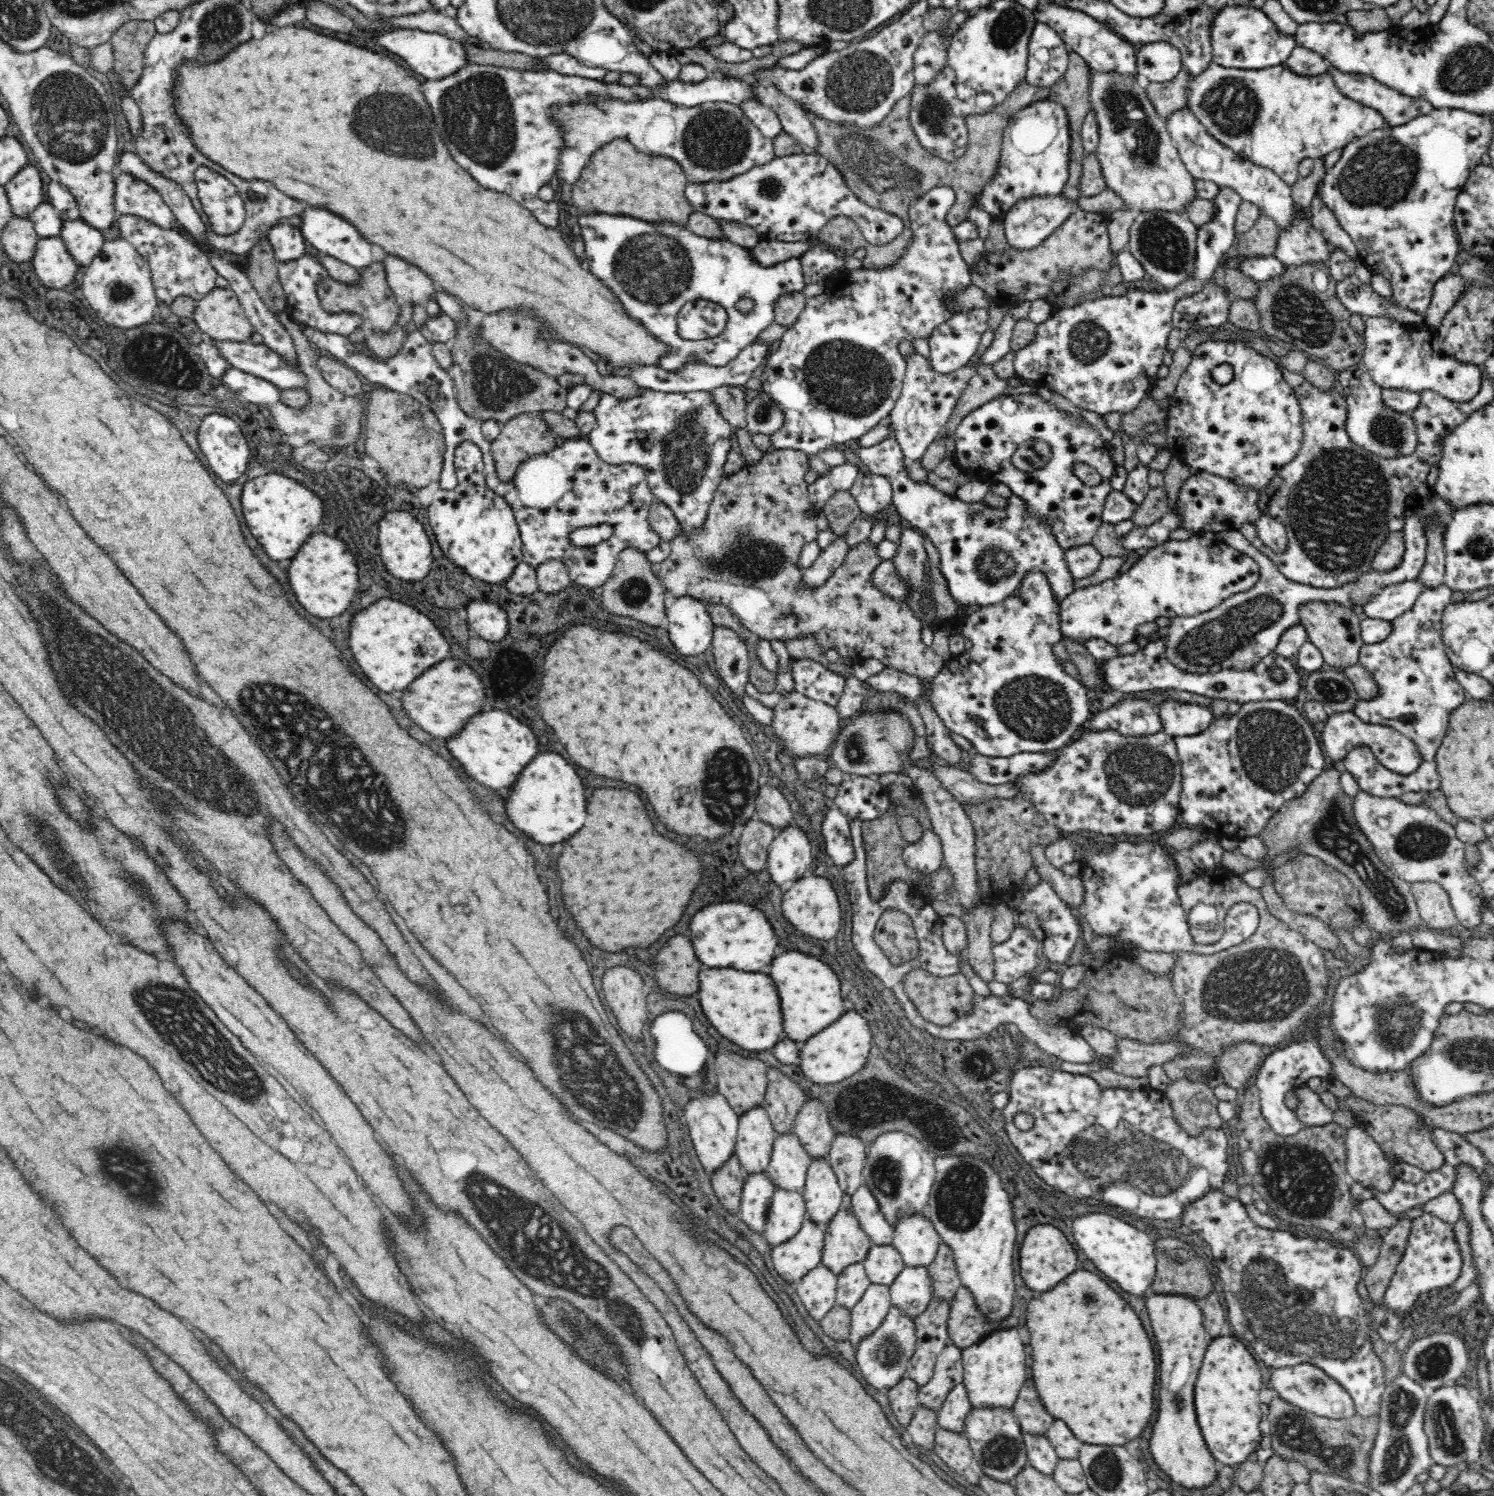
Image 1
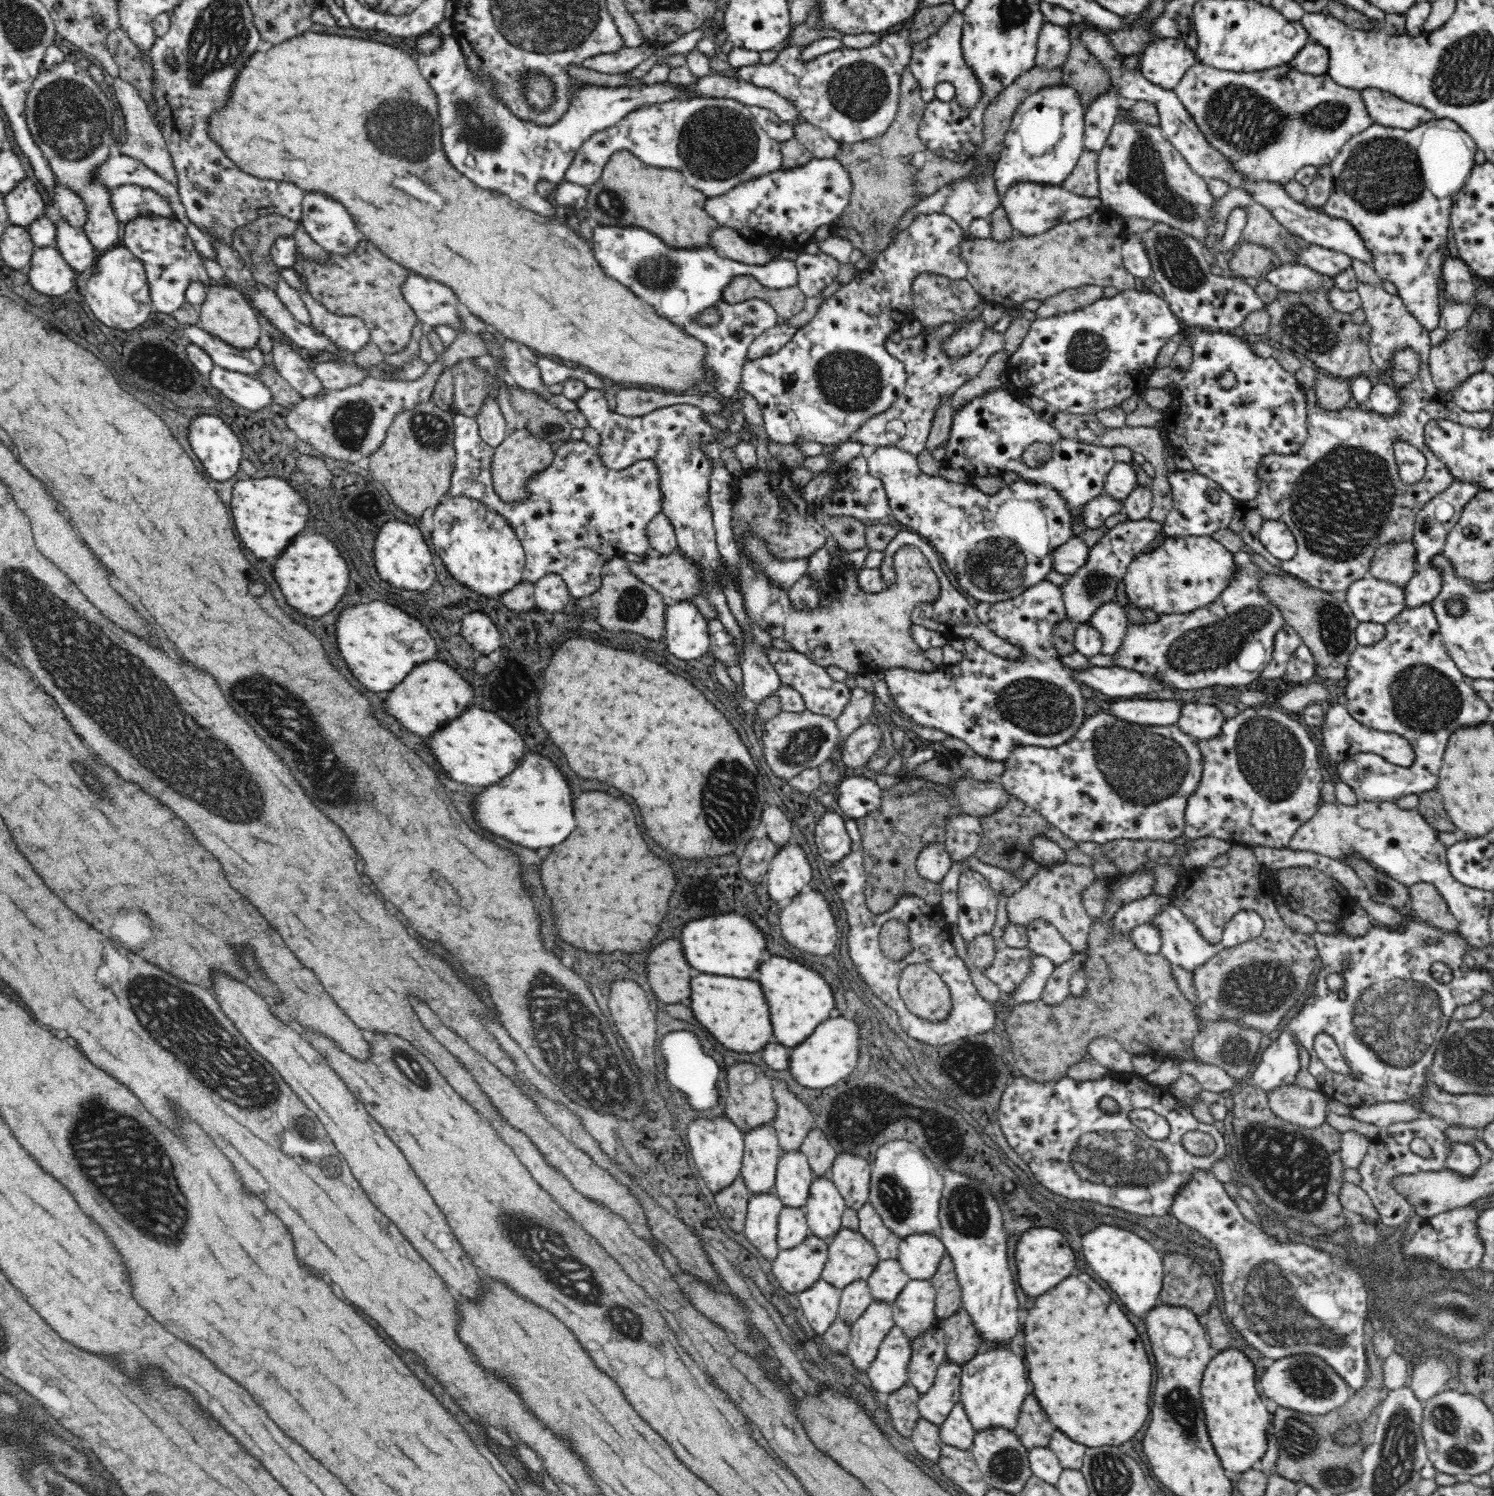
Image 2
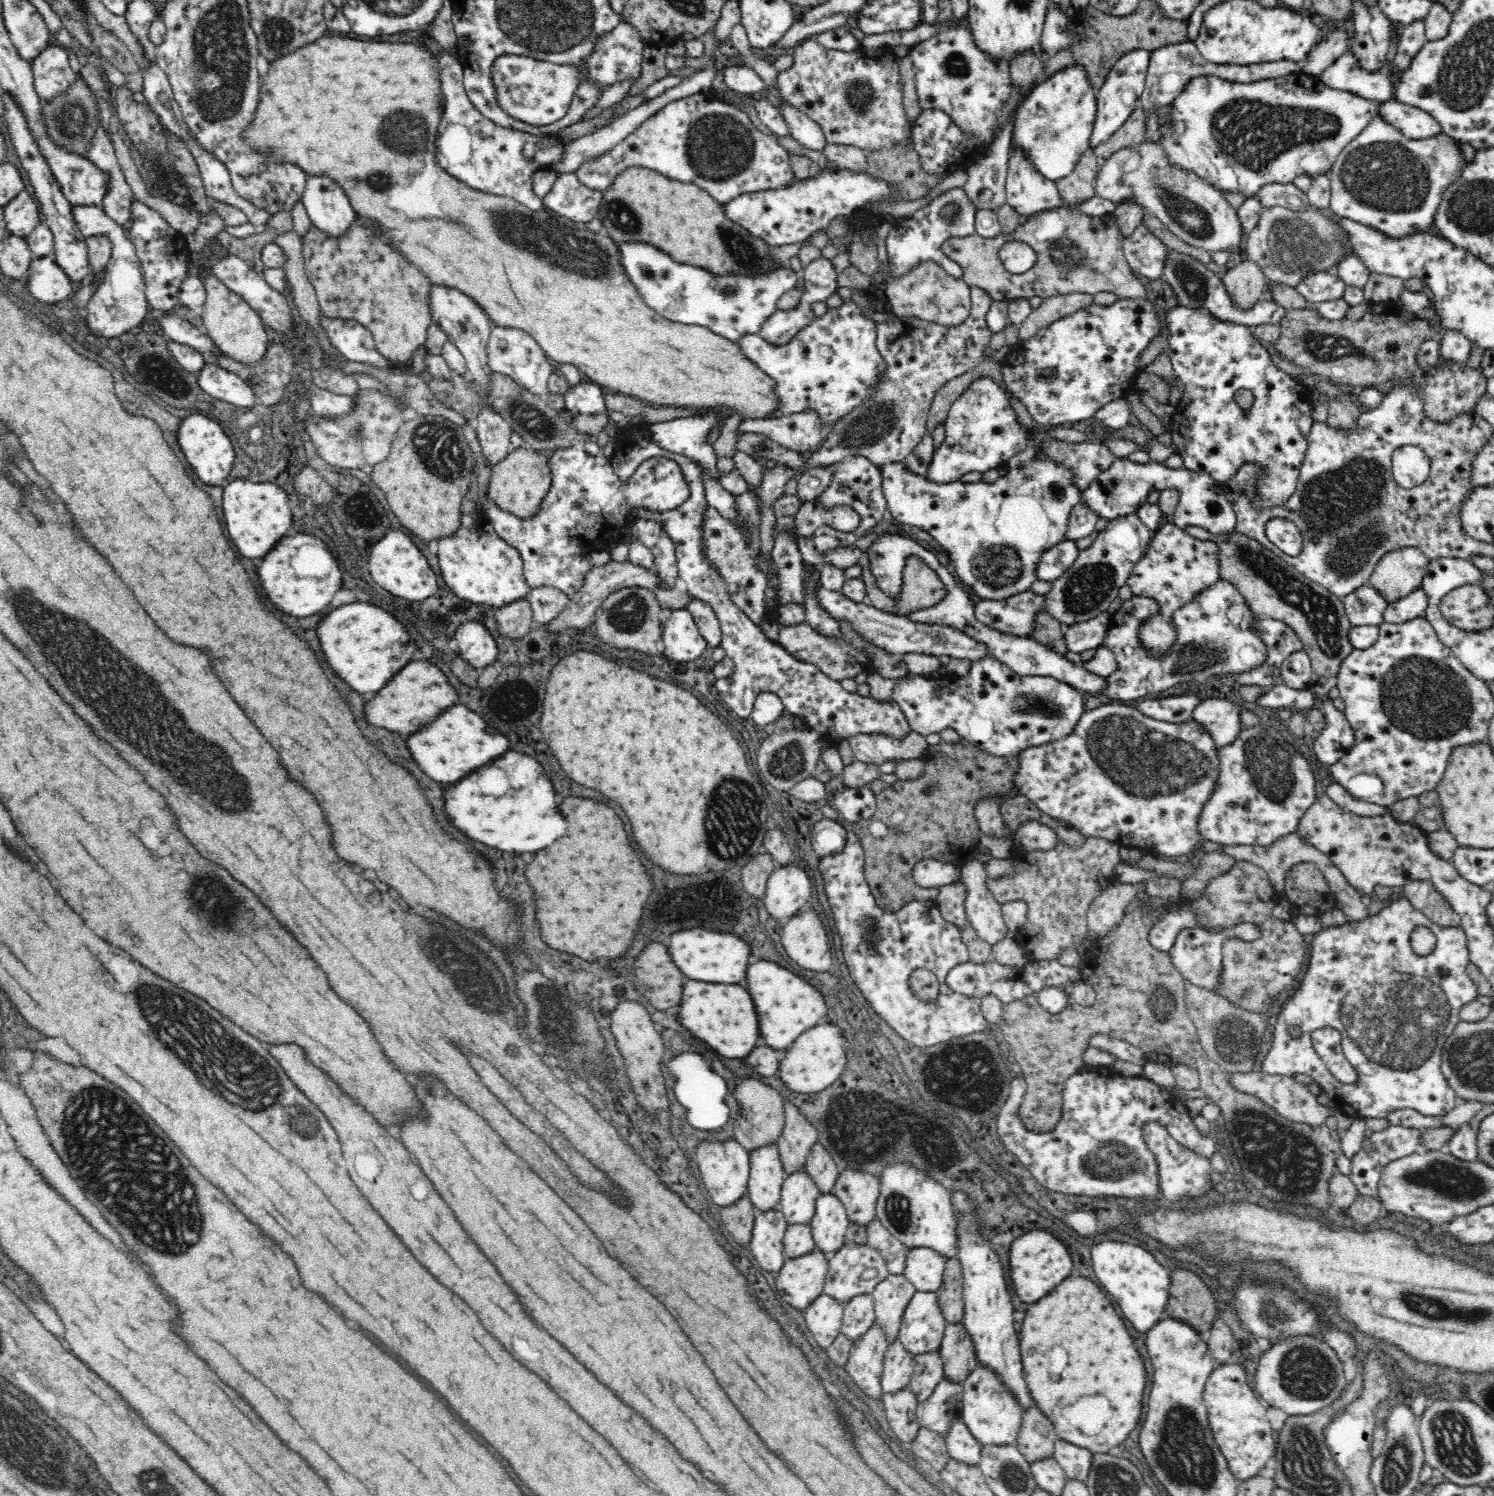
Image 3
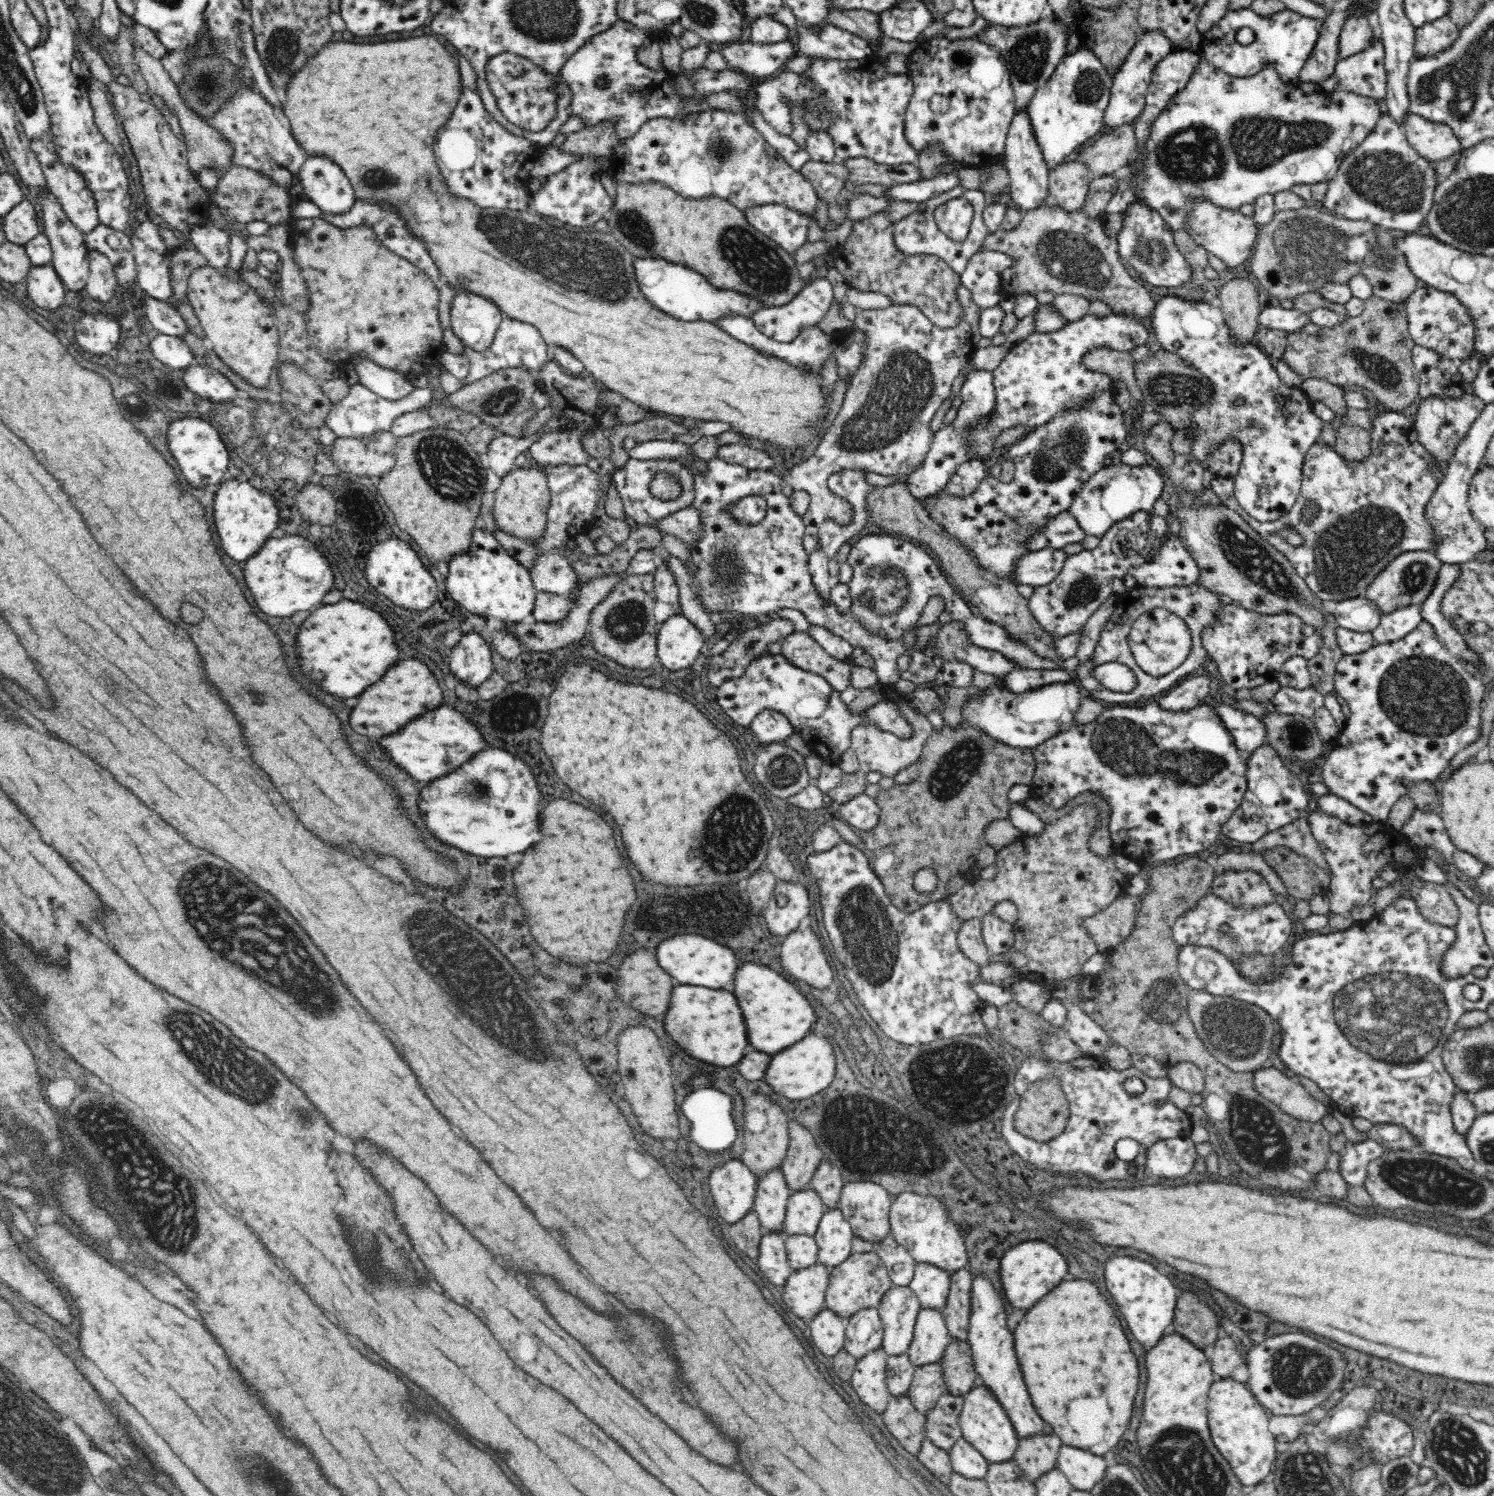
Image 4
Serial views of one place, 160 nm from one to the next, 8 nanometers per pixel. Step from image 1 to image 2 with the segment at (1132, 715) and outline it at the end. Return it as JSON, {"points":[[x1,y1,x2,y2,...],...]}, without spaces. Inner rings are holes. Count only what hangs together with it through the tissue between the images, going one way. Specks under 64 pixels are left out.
{"points":[[1128,698,1113,700,1109,711,1131,723,1168,726,1177,724,1182,706,1178,700]]}

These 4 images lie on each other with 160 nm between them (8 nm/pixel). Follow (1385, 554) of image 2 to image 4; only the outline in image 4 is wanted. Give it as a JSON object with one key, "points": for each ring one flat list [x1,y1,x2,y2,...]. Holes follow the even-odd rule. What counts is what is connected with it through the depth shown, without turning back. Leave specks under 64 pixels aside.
{"points":[[1410,551,1400,553,1368,586,1364,597,1376,603,1382,615,1410,605,1421,604,1434,592,1443,562,1430,551]]}

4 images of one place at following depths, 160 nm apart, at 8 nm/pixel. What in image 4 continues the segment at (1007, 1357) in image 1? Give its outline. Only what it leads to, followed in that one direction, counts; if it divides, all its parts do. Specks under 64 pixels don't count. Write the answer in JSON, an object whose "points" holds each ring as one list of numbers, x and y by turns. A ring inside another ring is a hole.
{"points":[[980,1382,964,1396,963,1410,959,1416,960,1430,968,1441,989,1463,1007,1463,1013,1460,1019,1438,1012,1421,1006,1416,998,1399]]}

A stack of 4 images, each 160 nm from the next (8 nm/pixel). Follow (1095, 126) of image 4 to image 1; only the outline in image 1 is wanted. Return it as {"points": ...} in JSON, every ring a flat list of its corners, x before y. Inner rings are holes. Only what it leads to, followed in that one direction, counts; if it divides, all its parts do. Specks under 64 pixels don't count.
{"points":[[1055,100,1036,101,1014,112,1014,118,1004,131,996,172,980,193,979,203,993,215,994,221,1003,221,1006,212,1026,196,1060,194,1068,180,1072,144,1068,113]]}

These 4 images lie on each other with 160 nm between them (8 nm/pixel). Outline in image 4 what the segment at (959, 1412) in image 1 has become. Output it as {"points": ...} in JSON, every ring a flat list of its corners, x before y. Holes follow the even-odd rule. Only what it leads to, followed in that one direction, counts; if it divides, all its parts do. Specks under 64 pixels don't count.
{"points":[[963,1436,948,1452,954,1473,972,1480,985,1480,989,1462]]}

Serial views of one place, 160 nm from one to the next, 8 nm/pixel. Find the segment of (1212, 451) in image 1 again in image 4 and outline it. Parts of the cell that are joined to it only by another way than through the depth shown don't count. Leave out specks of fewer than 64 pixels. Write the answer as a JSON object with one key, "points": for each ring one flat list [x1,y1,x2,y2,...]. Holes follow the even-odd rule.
{"points":[[1178,296,1161,298,1155,304,1148,326,1151,340,1160,343,1162,349,1180,355,1188,364,1192,364,1208,377,1214,385,1214,393,1209,405,1198,407,1192,414,1191,427,1195,428,1197,435,1190,454,1206,465,1211,451,1221,446,1227,438,1234,436,1234,439,1242,443,1239,470,1233,486,1240,508,1260,522,1272,522,1290,512,1295,500,1300,496,1305,455,1316,443,1316,438,1320,436,1320,432,1326,425,1326,422,1312,411,1313,402,1299,388,1290,388,1280,382,1275,363,1256,343,1250,343,1243,349,1235,346,1235,342,1231,341,1223,310,1212,306,1208,301,1186,300],[1238,396,1245,398,1242,406,1234,403]]}

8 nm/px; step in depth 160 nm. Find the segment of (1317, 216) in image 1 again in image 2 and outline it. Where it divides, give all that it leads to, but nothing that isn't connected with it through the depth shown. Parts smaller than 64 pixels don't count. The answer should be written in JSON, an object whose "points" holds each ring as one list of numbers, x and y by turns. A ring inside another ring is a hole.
{"points":[[1308,165,1295,174,1294,180,1306,187,1306,198,1303,203,1308,207,1322,210,1328,202,1334,182,1330,165,1323,167]]}

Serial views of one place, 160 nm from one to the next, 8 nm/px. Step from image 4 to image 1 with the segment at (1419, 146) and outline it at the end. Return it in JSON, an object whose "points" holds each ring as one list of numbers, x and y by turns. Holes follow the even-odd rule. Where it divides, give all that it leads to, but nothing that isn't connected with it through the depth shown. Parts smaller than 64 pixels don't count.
{"points":[[1329,65,1327,71,1332,75,1336,86,1344,96,1359,102,1366,108,1372,108,1375,112,1378,112,1384,118,1387,126,1393,127,1406,124,1409,120,1415,119,1420,115,1431,114,1434,110,1432,104,1429,104,1428,100,1424,99,1424,97,1412,98,1404,95,1404,93,1400,93,1400,91,1394,90,1370,76,1342,73,1336,67,1332,67,1332,65]]}

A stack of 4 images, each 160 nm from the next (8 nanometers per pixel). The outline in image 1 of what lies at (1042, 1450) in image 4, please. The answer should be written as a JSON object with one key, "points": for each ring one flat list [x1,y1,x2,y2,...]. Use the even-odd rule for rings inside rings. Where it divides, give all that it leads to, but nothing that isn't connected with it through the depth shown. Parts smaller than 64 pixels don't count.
{"points":[[1028,1380,1024,1388,1020,1389,1018,1400,1014,1403,1012,1411,1020,1423,1022,1434,1046,1436,1054,1420,1046,1412,1044,1404,1040,1402,1032,1380]]}

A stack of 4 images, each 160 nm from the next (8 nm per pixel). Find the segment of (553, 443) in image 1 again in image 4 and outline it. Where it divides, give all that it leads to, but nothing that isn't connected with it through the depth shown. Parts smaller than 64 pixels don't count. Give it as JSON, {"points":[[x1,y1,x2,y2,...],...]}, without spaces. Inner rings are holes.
{"points":[[514,468,501,479,501,485,495,491,493,511,497,528,527,543,536,544,540,539,543,539,551,502,546,473,540,468]]}

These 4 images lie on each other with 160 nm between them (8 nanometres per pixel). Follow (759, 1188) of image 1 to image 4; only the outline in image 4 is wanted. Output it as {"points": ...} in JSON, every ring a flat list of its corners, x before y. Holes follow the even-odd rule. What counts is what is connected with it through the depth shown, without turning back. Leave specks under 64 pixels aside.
{"points":[[785,1231,764,1233,759,1244,759,1255,755,1261,760,1273,766,1276,770,1283,781,1289,794,1272,790,1267,784,1244,787,1235]]}

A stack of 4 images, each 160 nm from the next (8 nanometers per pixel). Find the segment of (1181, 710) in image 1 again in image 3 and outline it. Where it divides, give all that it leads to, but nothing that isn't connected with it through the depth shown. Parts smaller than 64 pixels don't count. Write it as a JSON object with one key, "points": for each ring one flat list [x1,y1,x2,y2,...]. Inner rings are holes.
{"points":[[1209,698,1200,701,1193,710,1192,719,1210,733,1218,747,1232,744,1244,729,1241,708,1227,699]]}

